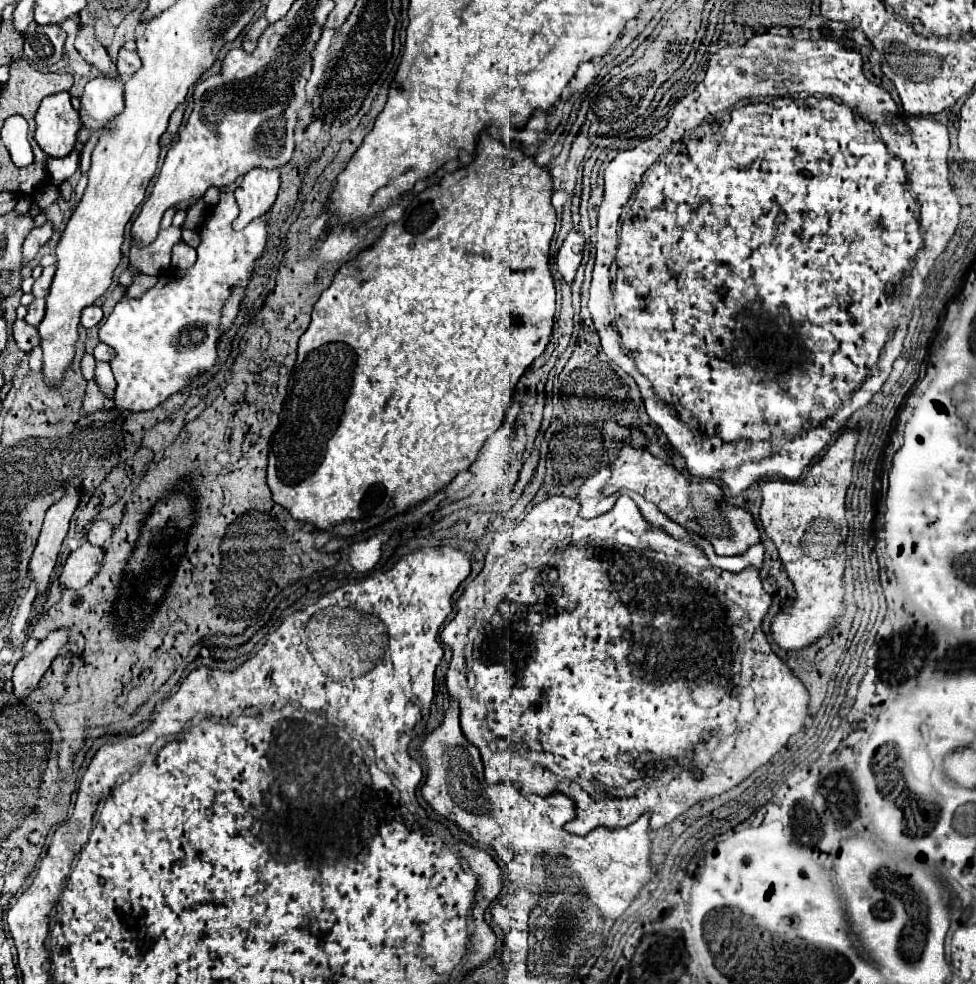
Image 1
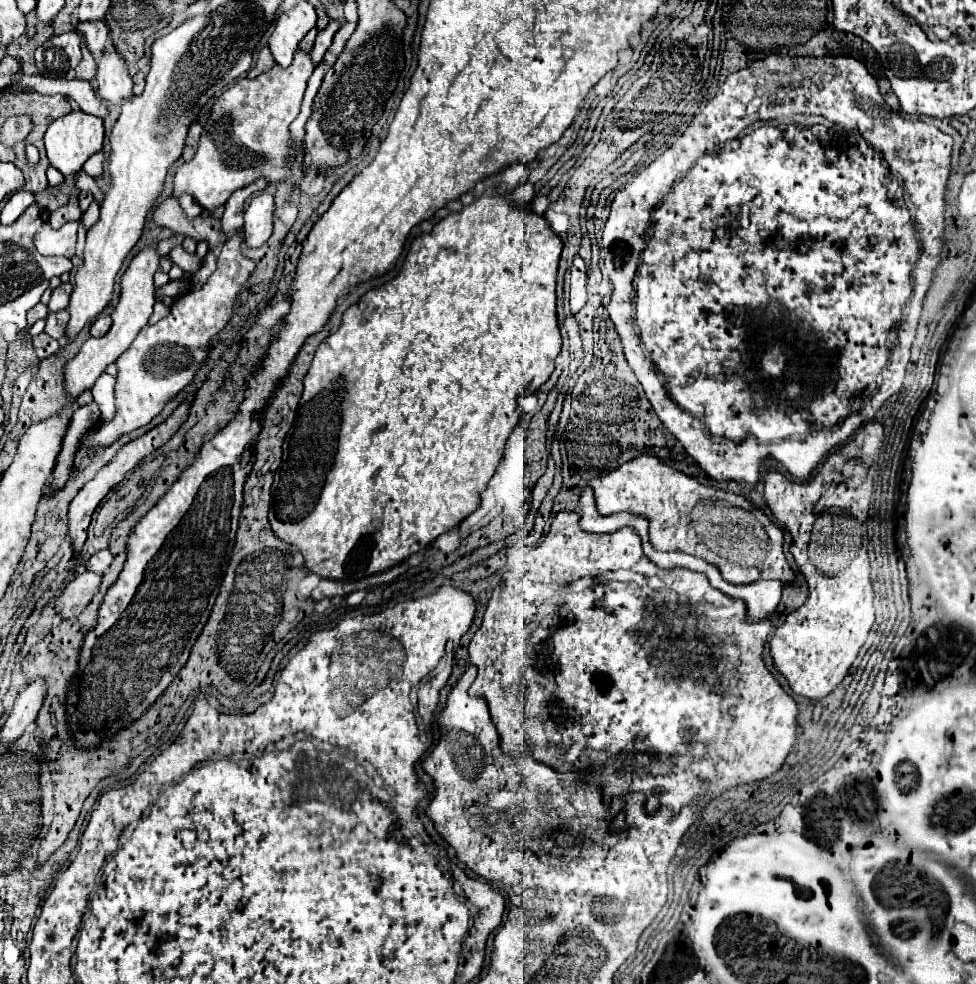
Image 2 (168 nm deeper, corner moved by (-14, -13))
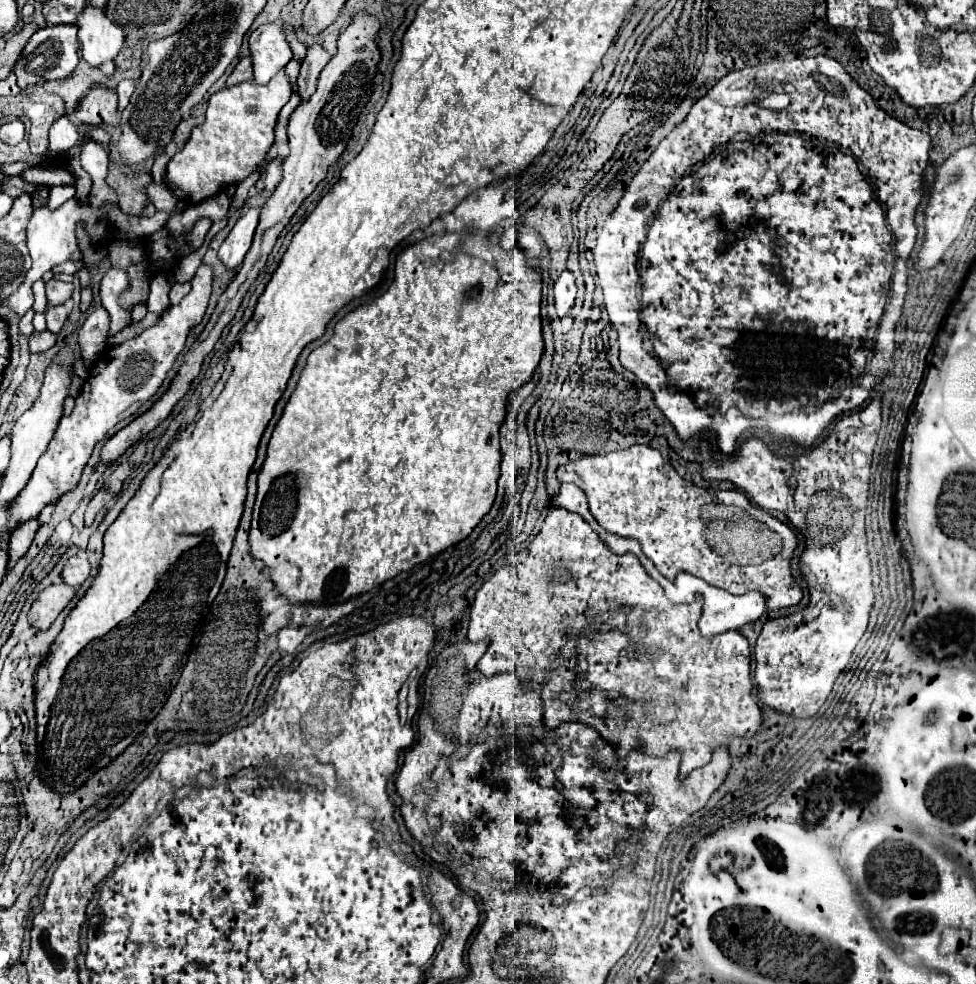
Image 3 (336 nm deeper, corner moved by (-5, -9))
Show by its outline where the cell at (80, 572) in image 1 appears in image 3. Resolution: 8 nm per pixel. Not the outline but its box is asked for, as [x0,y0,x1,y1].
[29,583,77,631]

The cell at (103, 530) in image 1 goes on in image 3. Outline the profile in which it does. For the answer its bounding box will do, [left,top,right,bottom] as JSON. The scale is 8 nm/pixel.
[61,557,89,587]

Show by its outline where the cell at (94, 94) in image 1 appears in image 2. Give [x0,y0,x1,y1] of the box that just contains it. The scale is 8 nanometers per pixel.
[98,47,132,107]

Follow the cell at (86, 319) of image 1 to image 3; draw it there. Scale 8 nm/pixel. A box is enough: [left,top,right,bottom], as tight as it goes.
[79,307,111,361]

